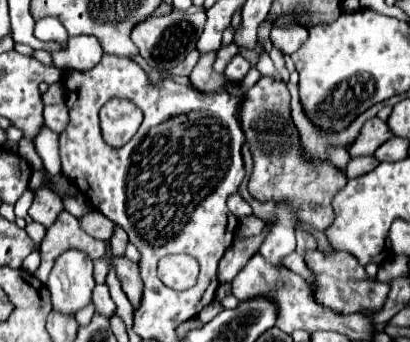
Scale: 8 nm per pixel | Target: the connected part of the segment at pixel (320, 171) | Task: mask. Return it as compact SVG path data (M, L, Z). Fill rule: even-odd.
M261 77L243 99L243 131L247 137L247 145L253 153L253 175L249 179L249 193L259 199L273 199L275 203L281 199L293 201L295 209L299 209L299 219L313 227L315 231L325 231L335 215L331 201L339 189L345 187L347 177L331 163L315 165L305 161L299 153L299 135L289 115L289 91L287 85L273 77Z

